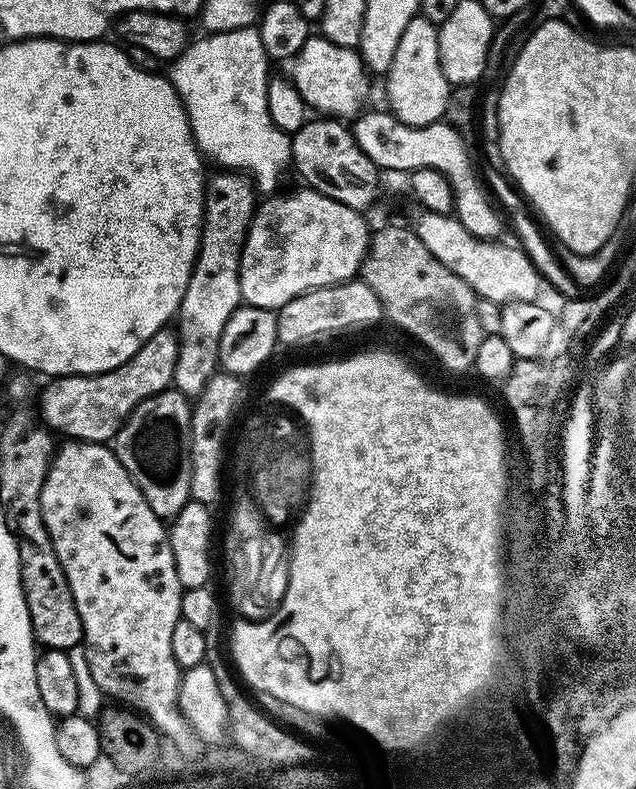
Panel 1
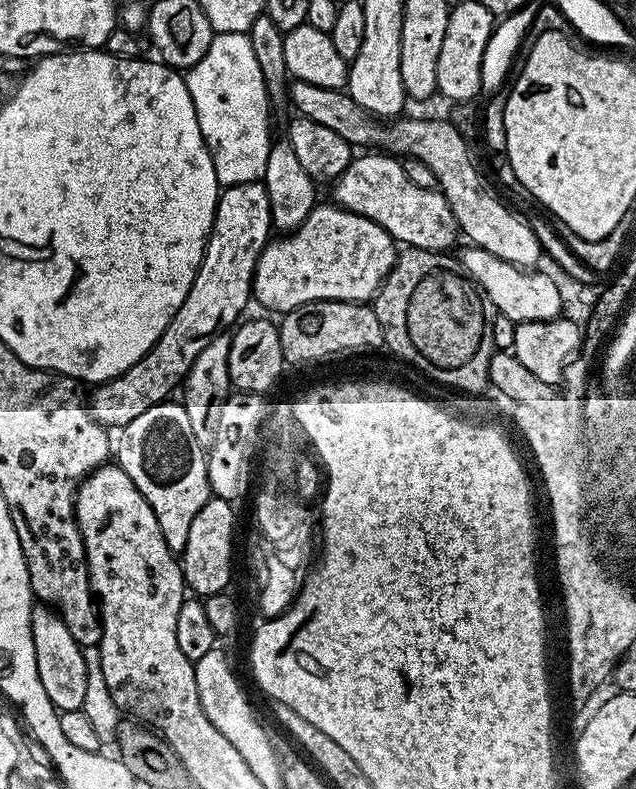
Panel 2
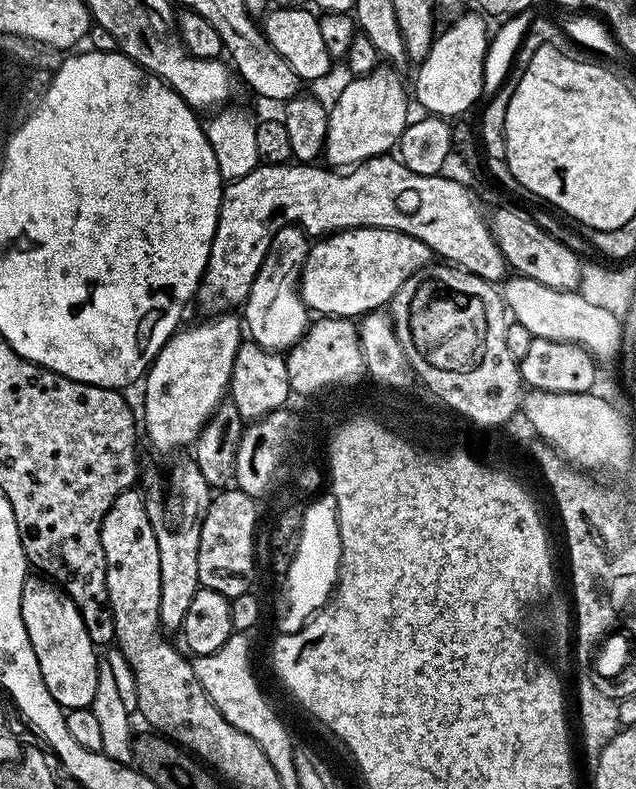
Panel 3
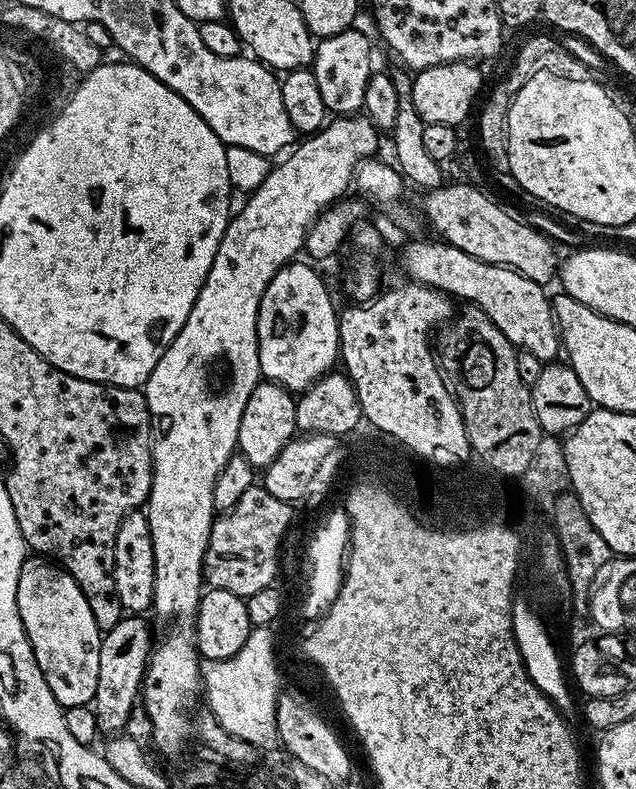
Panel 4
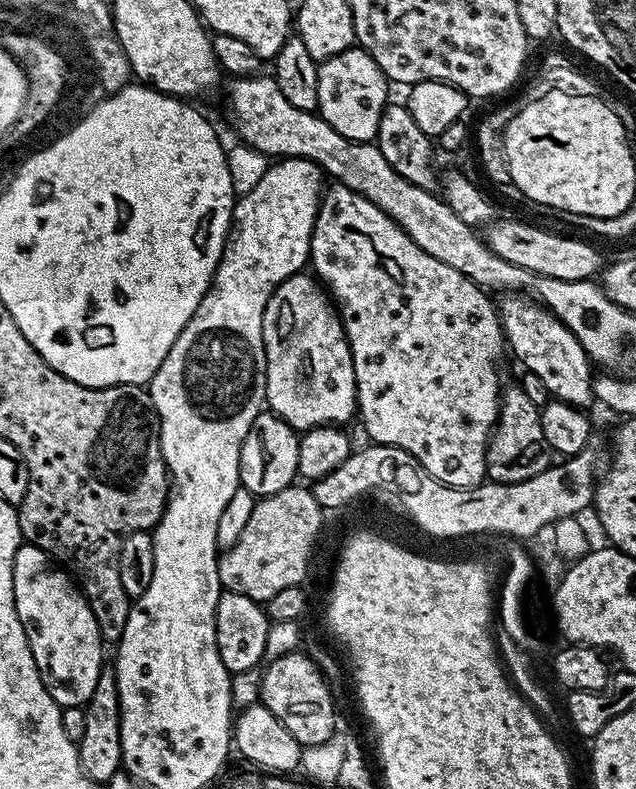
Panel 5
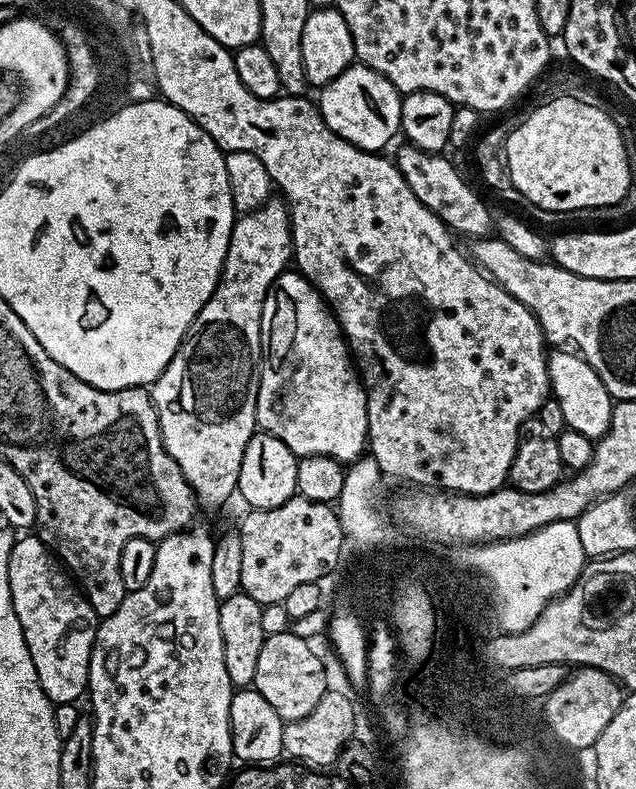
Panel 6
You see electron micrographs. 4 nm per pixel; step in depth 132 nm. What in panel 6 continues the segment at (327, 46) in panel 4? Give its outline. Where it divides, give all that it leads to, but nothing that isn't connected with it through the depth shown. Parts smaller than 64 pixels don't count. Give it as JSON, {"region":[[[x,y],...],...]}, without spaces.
{"region":[[[353,62],[330,83],[319,89],[318,107],[326,126],[363,152],[385,151],[384,147],[400,132],[402,94],[382,74],[364,64]]]}

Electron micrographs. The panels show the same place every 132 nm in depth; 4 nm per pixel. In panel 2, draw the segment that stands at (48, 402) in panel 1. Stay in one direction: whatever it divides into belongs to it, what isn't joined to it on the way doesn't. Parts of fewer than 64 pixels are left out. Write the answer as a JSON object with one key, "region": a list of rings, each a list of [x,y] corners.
{"region":[[[263,183],[235,184],[221,191],[220,201],[216,203],[212,232],[208,235],[208,244],[204,248],[204,257],[198,266],[196,277],[182,306],[178,306],[174,318],[170,318],[170,322],[158,338],[158,342],[154,342],[152,349],[137,364],[130,366],[130,370],[126,370],[122,375],[114,377],[112,380],[106,380],[103,384],[91,389],[90,399],[87,401],[88,411],[99,424],[109,430],[125,428],[127,424],[134,422],[134,418],[138,418],[138,414],[150,410],[150,406],[163,404],[173,395],[172,391],[175,388],[177,391],[183,385],[190,366],[194,366],[194,358],[198,358],[198,354],[202,354],[202,350],[206,350],[206,346],[210,346],[210,342],[219,332],[231,329],[245,315],[245,313],[243,314],[244,307],[247,306],[248,300],[250,304],[253,299],[252,279],[256,263],[260,252],[268,245],[272,231],[270,202]]]}

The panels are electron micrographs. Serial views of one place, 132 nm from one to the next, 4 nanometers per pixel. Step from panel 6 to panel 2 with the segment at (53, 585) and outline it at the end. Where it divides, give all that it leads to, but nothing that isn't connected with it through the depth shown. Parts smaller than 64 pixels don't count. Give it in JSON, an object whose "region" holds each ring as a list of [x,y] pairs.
{"region":[[[36,606],[32,609],[32,637],[38,666],[38,678],[46,690],[46,698],[60,712],[78,712],[83,709],[86,698],[86,662],[84,649],[74,642],[74,634],[66,630],[66,622],[51,608]]]}

